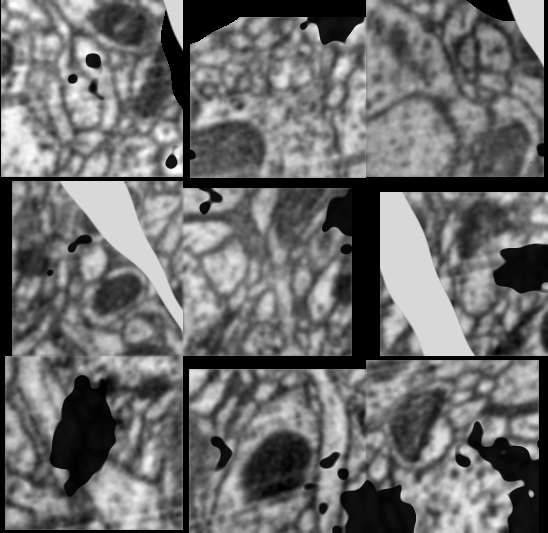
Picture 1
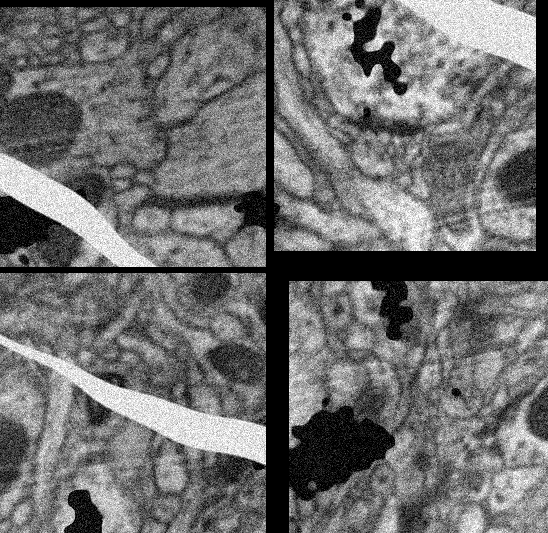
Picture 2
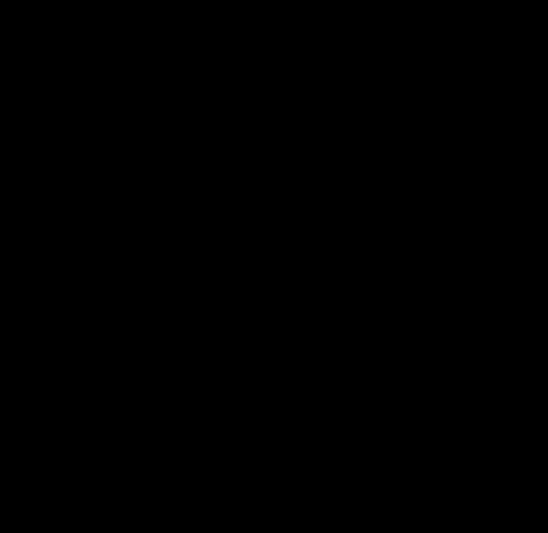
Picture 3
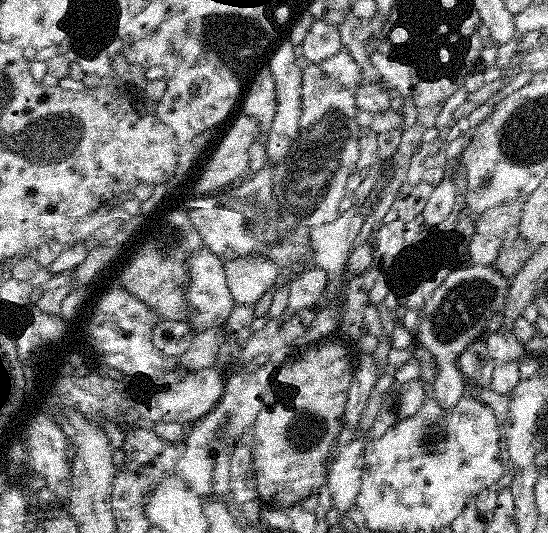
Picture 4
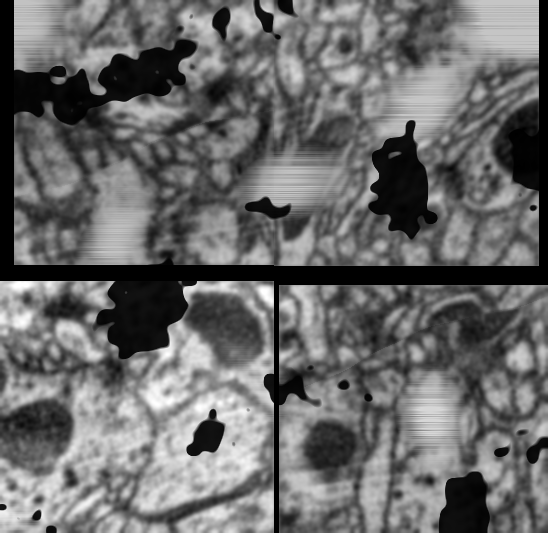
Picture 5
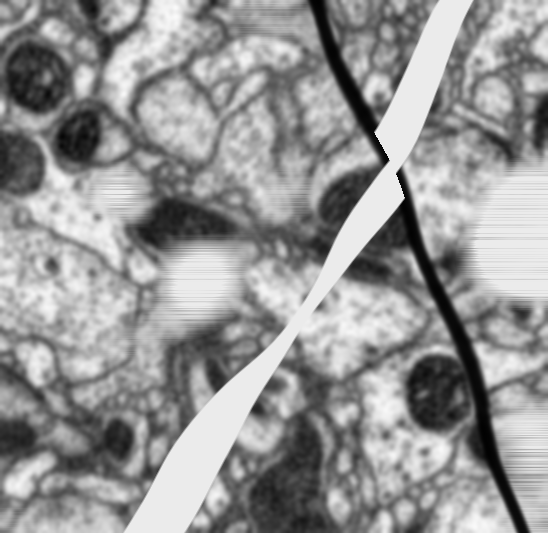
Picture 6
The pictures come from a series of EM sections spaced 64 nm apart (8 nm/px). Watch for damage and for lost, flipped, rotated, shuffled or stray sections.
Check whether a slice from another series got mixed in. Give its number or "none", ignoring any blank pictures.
6

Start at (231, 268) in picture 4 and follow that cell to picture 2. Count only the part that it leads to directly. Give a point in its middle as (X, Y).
(255, 247)

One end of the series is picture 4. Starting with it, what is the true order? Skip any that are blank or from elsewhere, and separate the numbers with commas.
4, 5, 1, 2

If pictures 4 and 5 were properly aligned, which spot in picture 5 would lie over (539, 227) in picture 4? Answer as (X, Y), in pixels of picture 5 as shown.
(534, 234)

